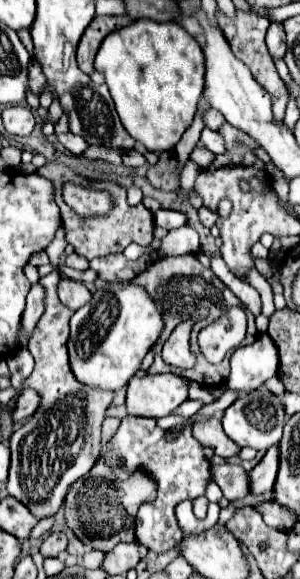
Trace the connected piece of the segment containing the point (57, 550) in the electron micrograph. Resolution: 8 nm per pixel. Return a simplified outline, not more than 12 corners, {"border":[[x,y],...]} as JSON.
{"border":[[51,532],[43,544],[43,556],[61,556],[67,548],[63,532]]}

